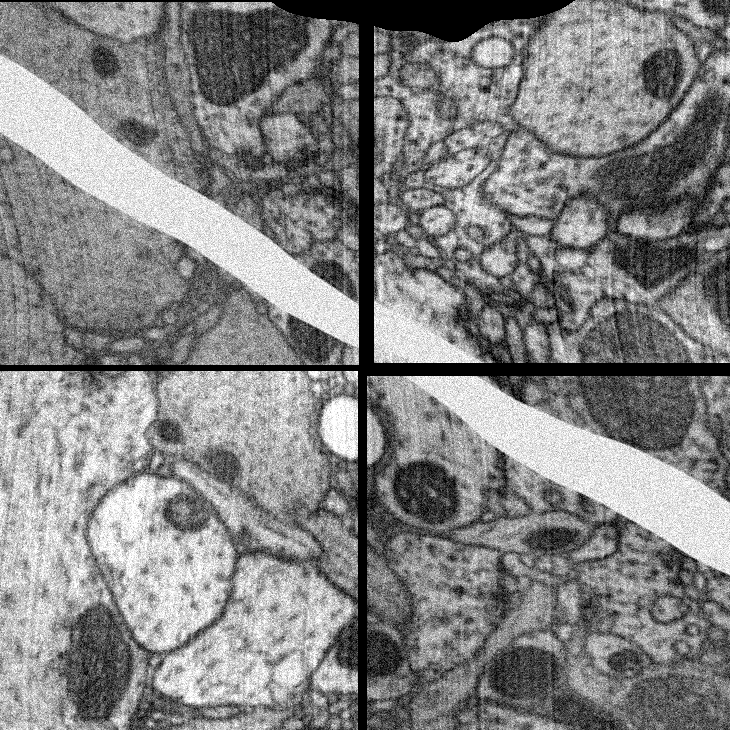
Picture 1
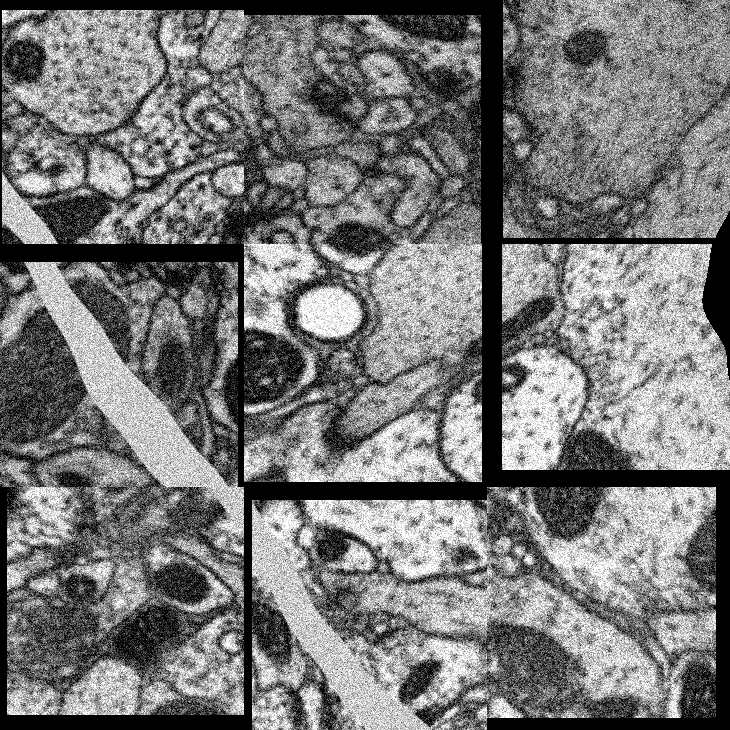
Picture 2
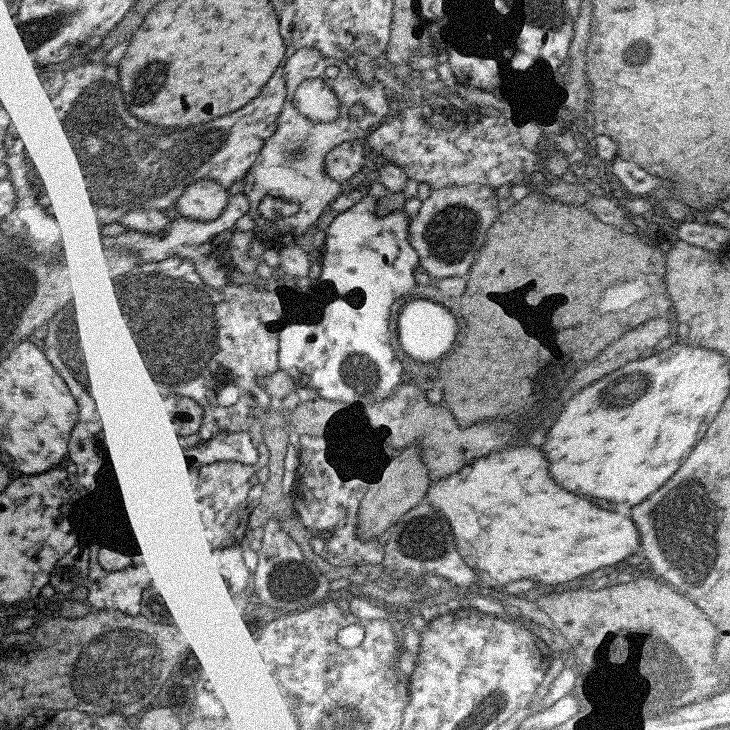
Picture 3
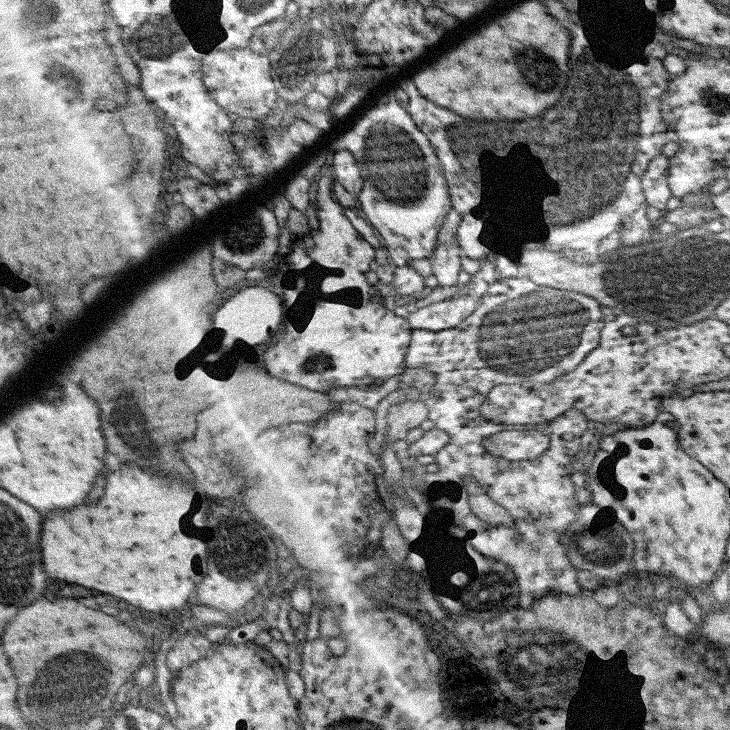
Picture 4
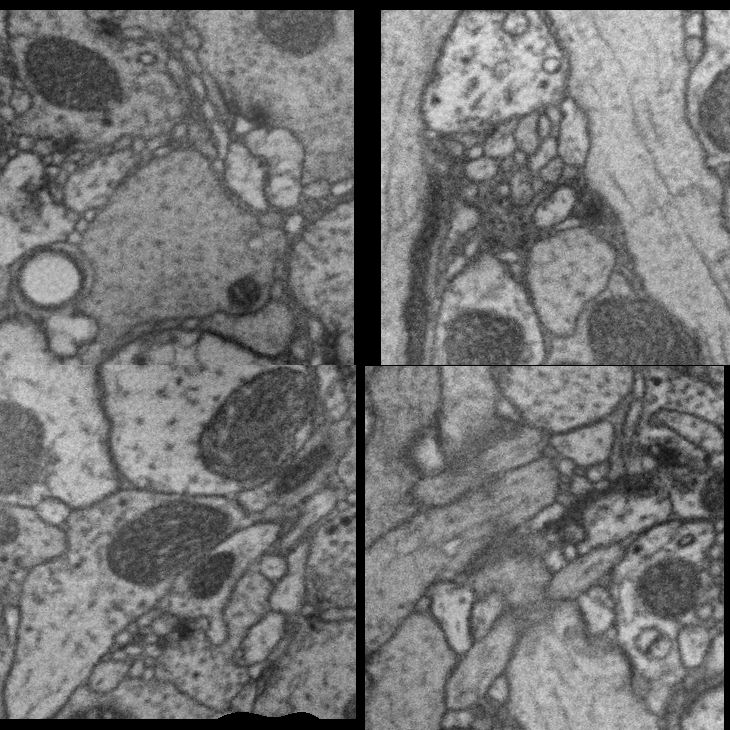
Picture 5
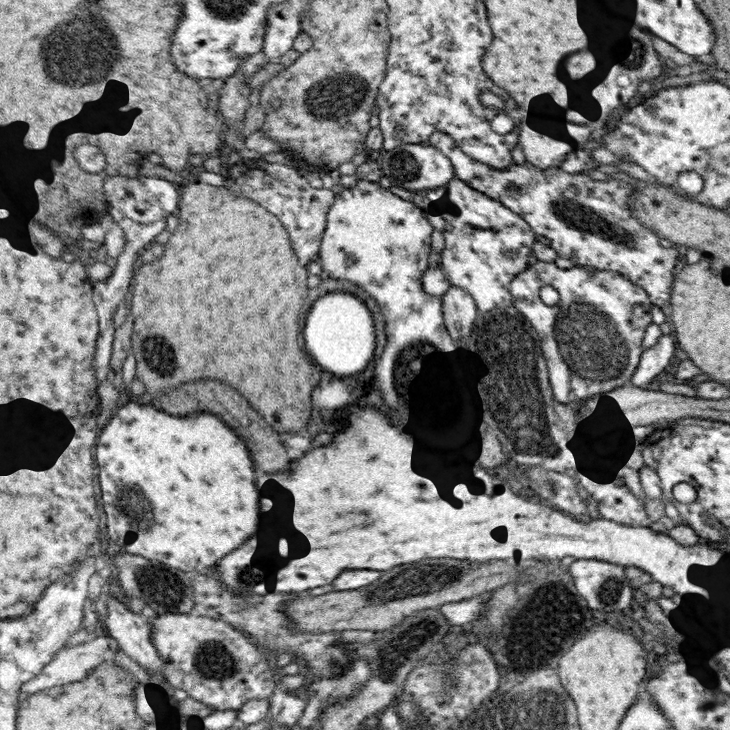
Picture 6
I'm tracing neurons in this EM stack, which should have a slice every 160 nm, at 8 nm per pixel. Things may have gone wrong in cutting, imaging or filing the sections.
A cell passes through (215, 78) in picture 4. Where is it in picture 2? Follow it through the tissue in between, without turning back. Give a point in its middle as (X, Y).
(385, 79)

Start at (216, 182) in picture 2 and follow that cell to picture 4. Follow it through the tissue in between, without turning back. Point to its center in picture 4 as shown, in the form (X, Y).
(346, 168)

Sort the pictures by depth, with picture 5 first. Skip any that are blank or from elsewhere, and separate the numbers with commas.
5, 6, 2, 1, 3, 4

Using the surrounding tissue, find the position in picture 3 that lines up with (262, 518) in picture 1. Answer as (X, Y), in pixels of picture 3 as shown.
(504, 413)

